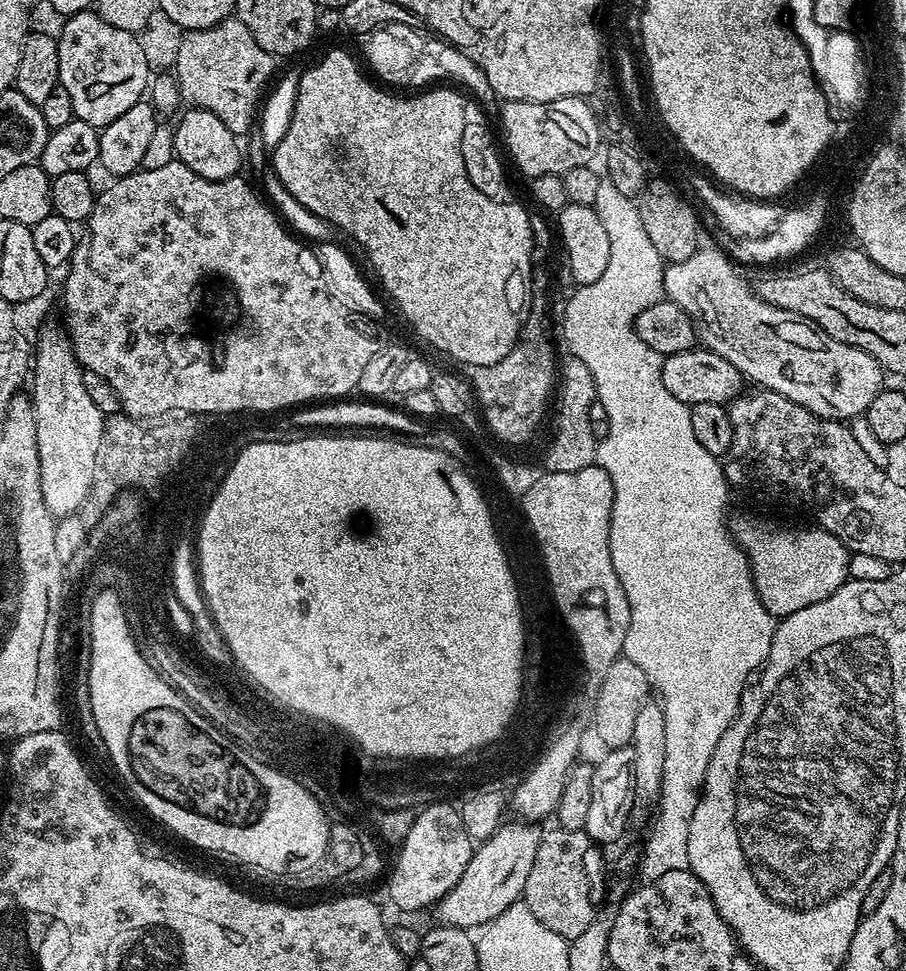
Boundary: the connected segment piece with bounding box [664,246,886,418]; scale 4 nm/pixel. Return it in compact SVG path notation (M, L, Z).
M701 247L686 262L668 264L664 270L664 295L692 317L699 331L706 339L707 347L722 354L753 385L761 389L777 392L790 402L798 402L804 408L829 418L860 418L865 415L874 398L886 387L886 373L875 358L866 350L858 350L838 338L830 338L815 324L802 319L790 310L782 310L766 302L756 293L751 283L747 284L736 273L737 265L723 251Z

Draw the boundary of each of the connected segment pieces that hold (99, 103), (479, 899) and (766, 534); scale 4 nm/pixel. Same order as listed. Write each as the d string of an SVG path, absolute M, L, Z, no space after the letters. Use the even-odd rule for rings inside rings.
M95 10L76 12L63 23L64 29L58 32L56 41L59 87L70 93L76 119L102 129L145 99L150 88L146 55L139 46L137 33L110 26Z
M501 823L500 829L473 851L466 870L462 870L462 878L458 878L456 885L435 904L436 924L465 930L479 929L498 918L506 906L523 897L526 877L530 875L530 866L534 866L534 854L538 854L542 832L536 829L539 827L535 823L516 823L520 824Z
M744 512L737 518L740 527L738 543L748 556L752 565L752 580L756 584L756 595L762 606L774 618L783 618L822 598L830 598L847 582L848 547L825 528L795 528L792 524L775 524L772 520L763 520L760 516L751 516Z

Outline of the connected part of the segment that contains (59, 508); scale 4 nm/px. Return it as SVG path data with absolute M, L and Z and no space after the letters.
M46 325L36 344L34 340L30 399L32 409L36 412L42 498L46 502L46 510L54 518L70 516L83 509L86 492L93 481L92 458L97 457L102 442L106 415L87 394L82 384L83 372L72 348L72 337L67 327Z

